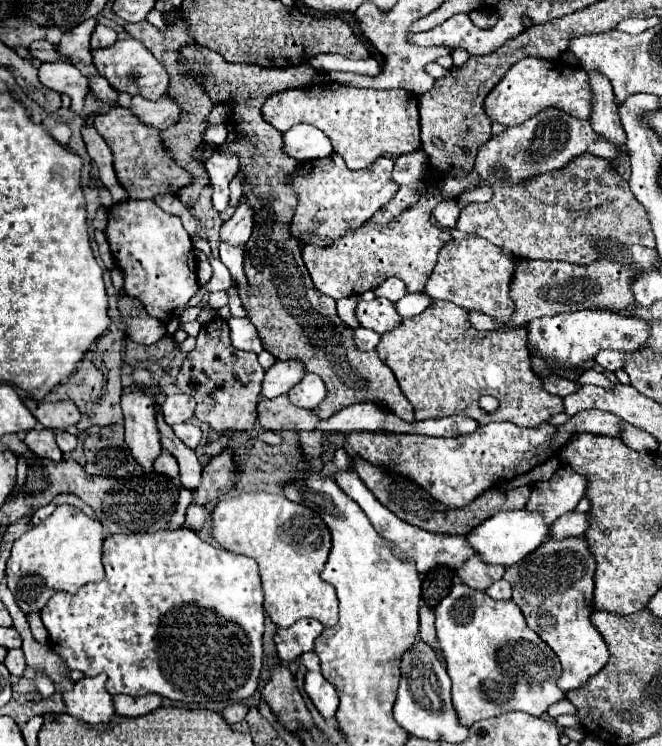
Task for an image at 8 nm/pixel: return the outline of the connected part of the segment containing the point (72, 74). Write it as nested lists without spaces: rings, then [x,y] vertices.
[[[72,62],[42,64],[38,70],[38,78],[44,86],[48,86],[60,94],[68,94],[71,100],[70,108],[74,112],[82,112],[84,98],[90,90],[88,90],[88,80],[82,78],[80,70],[76,70],[76,66],[72,66]]]

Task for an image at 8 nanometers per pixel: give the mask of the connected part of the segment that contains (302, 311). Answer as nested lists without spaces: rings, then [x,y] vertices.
[[[184,46],[182,48],[182,60],[186,64],[182,68],[182,72],[186,72],[186,74],[202,72],[204,74],[202,84],[208,90],[212,102],[224,102],[232,108],[232,118],[226,124],[228,126],[228,138],[222,144],[222,150],[230,150],[230,152],[240,156],[240,170],[246,174],[246,180],[250,180],[250,184],[246,188],[246,202],[254,208],[254,214],[256,214],[252,238],[246,242],[246,256],[244,256],[244,270],[246,270],[246,276],[250,282],[250,290],[248,292],[238,290],[238,292],[240,292],[244,308],[248,310],[248,320],[258,330],[258,338],[260,338],[264,350],[274,354],[278,360],[298,358],[304,362],[306,372],[314,372],[314,374],[320,374],[320,378],[324,378],[324,384],[328,388],[328,396],[314,410],[320,418],[330,418],[336,412],[340,412],[342,408],[358,404],[358,402],[374,402],[374,404],[380,404],[386,410],[394,412],[398,418],[412,424],[414,422],[412,404],[402,394],[392,370],[378,358],[376,350],[368,350],[368,352],[358,350],[358,346],[354,344],[354,330],[350,326],[346,326],[336,314],[336,300],[318,292],[316,286],[312,286],[312,278],[302,262],[300,244],[290,234],[290,224],[292,224],[292,216],[296,210],[296,192],[294,192],[294,186],[290,180],[294,178],[294,174],[298,174],[300,162],[296,162],[296,158],[288,158],[288,154],[284,154],[282,134],[278,130],[274,130],[268,122],[262,120],[260,108],[262,108],[262,102],[268,98],[268,94],[272,94],[274,90],[308,86],[316,74],[316,70],[308,64],[300,64],[300,66],[292,66],[292,68],[262,68],[262,66],[248,66],[248,64],[230,64],[220,54],[208,50],[204,46]]]

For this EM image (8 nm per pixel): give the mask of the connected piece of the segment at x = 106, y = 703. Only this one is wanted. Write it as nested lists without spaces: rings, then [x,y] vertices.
[[[106,676],[80,678],[72,690],[64,692],[68,714],[90,724],[106,724],[116,714],[112,696],[106,690]]]

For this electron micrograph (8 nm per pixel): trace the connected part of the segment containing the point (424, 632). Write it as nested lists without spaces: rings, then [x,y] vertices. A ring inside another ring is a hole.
[[[430,606],[420,608],[420,638],[428,644],[434,644],[436,630],[434,630],[434,610]]]

